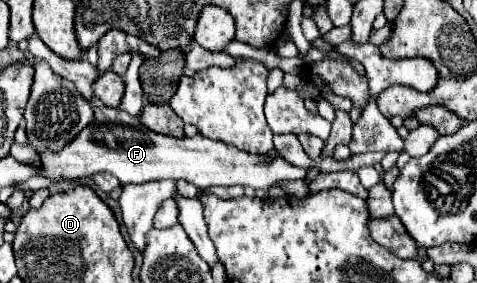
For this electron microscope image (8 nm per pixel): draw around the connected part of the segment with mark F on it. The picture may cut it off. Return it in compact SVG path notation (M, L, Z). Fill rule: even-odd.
M95 103L95 121L85 127L69 143L69 147L63 147L57 155L41 155L43 163L43 175L49 179L81 179L81 177L93 177L95 173L111 173L115 175L123 185L127 183L145 183L145 181L157 181L157 179L185 179L199 189L207 187L253 187L267 191L269 187L285 181L297 181L305 178L307 169L295 167L283 157L269 157L269 155L255 155L237 149L235 145L227 145L225 141L209 139L201 133L195 137L171 137L161 135L151 129L147 129L137 117L113 109L107 105Z

